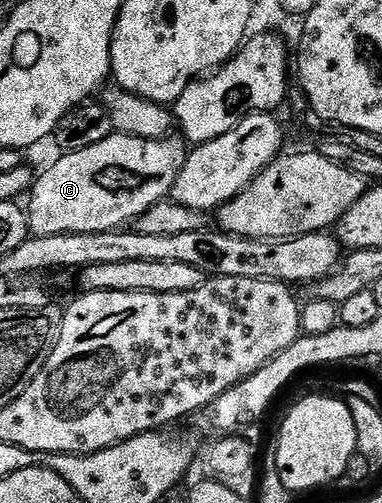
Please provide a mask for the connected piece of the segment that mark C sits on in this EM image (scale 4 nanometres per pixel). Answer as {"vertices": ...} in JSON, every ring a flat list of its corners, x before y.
{"vertices":[[115,134,104,138,104,142,96,142,96,146,88,146,88,150,68,152,59,155,58,161,35,179,33,188,28,193,30,208,28,219,30,231,35,236,48,234,92,234,93,232,112,232,122,230,129,222,137,221,156,202,167,199,184,166,188,148,181,139,163,138,161,140,145,140,135,136]]}

